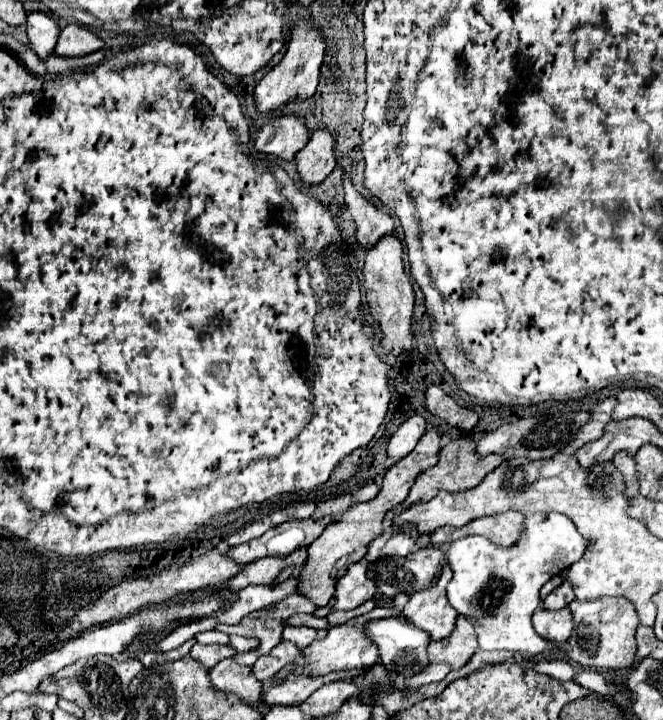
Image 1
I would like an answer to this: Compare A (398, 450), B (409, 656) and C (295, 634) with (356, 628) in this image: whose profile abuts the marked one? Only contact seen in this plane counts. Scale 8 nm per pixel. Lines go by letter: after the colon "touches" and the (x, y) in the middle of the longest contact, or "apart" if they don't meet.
A: apart
B: touches (371, 638)
C: touches (315, 641)

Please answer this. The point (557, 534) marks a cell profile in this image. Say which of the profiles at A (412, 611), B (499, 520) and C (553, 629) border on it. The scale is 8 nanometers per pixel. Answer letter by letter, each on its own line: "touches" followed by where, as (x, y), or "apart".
A: touches (446, 588)
B: touches (502, 545)
C: touches (539, 633)

